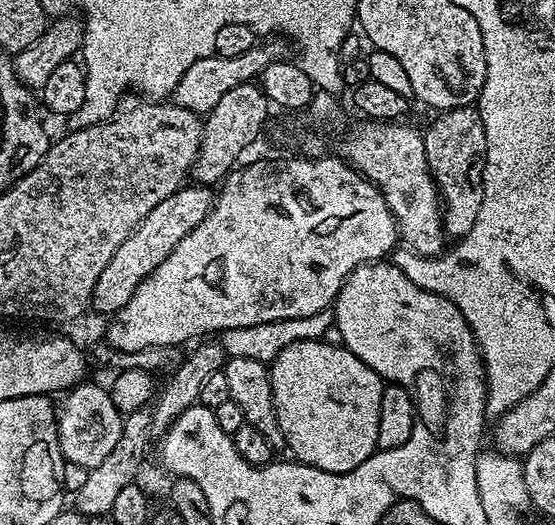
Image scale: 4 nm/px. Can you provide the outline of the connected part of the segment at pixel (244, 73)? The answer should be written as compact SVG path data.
M266 39L263 41L266 41L263 45L262 42L255 43L251 49L244 51L244 55L232 55L231 57L215 55L198 59L196 63L192 63L192 67L188 67L188 71L184 73L180 83L174 88L173 104L193 113L205 115L212 111L212 107L216 107L216 103L220 103L220 99L224 99L224 95L228 95L228 91L232 91L232 87L249 85L255 79L261 78L264 67L268 67L268 63L287 60L286 48L288 45L285 40Z

